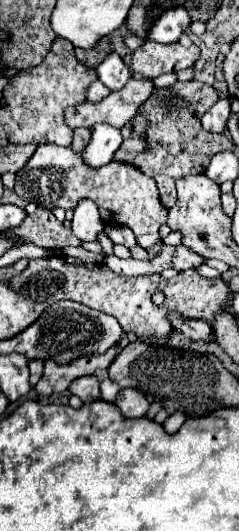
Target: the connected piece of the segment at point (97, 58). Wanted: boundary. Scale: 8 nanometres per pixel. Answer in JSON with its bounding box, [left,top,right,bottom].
[76,38,110,68]

